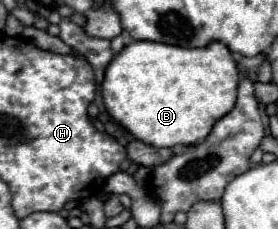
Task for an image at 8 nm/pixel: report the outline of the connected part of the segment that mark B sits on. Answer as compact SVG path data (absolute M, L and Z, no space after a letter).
M133 42L105 68L101 94L107 112L137 140L155 148L199 144L215 120L235 106L239 70L223 42L205 48L183 48L163 42Z

